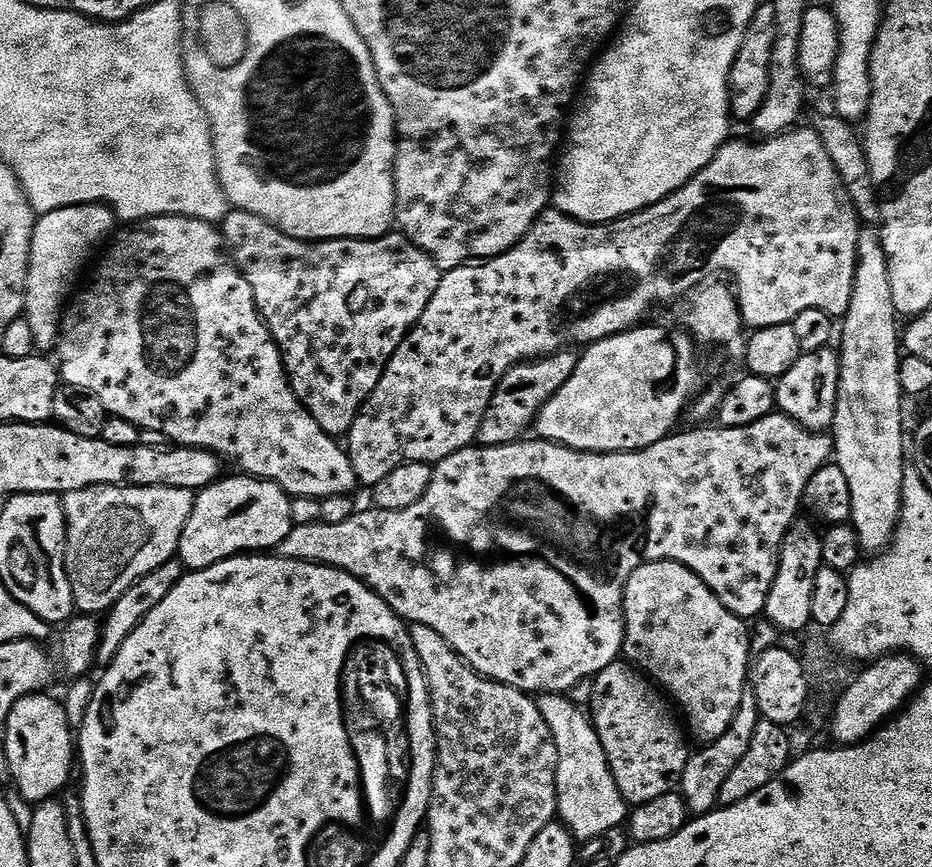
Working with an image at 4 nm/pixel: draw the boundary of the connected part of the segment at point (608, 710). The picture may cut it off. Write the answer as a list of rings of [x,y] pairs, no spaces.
[[[617,662],[599,672],[594,678],[593,686],[594,694],[590,705],[592,725],[595,726],[598,738],[602,742],[602,750],[606,750],[612,777],[625,802],[632,806],[654,802],[654,798],[662,798],[662,794],[673,791],[686,770],[690,747],[688,748],[689,741],[686,739],[681,721],[672,717],[673,709],[669,701],[658,691],[657,685],[637,671],[631,663]]]

